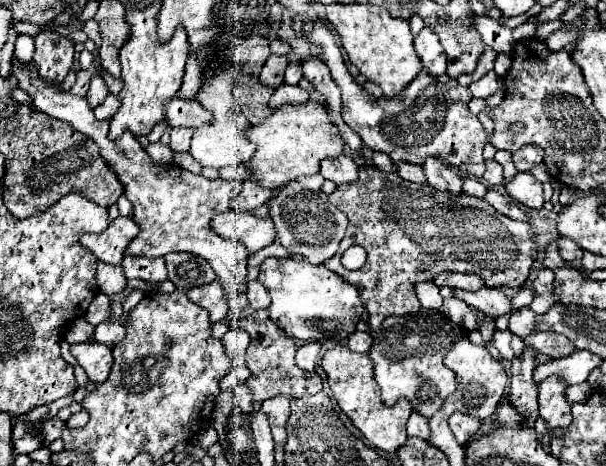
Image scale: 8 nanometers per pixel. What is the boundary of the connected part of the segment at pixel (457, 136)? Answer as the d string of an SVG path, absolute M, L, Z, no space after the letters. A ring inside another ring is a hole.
M311 21L311 31L301 31L301 37L319 47L319 57L329 67L329 73L343 95L343 121L369 145L373 151L387 153L393 161L407 161L421 165L427 157L437 157L457 167L459 171L481 179L485 173L483 163L483 147L487 143L487 133L479 123L477 115L469 111L469 95L467 87L459 87L455 79L449 75L431 77L425 69L405 87L403 97L387 99L387 115L385 115L385 99L373 99L363 89L357 87L353 77L347 71L347 65L341 59L341 51L335 43L335 37L317 21Z

